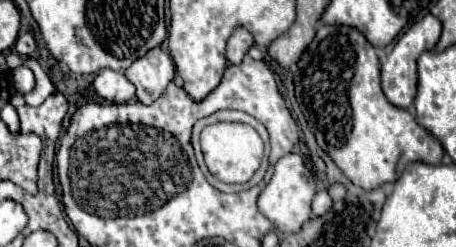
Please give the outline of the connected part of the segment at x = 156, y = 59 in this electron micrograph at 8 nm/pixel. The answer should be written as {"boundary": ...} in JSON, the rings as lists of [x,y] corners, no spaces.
{"boundary":[[[153,48],[143,58],[135,60],[125,70],[125,76],[137,88],[137,100],[141,104],[153,104],[175,78],[175,64],[161,48]]]}

